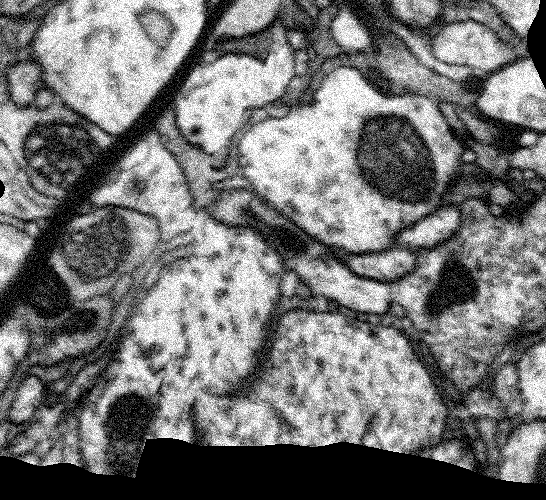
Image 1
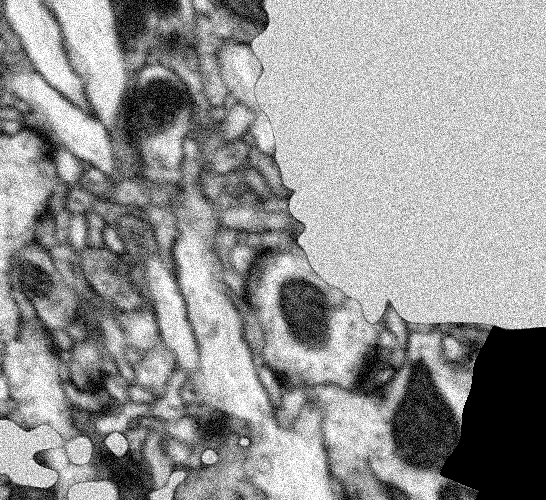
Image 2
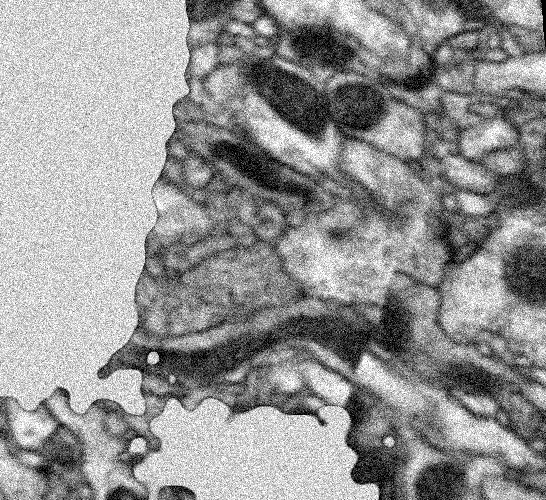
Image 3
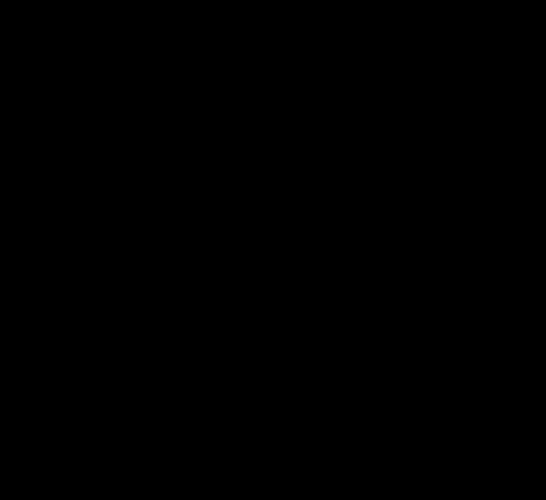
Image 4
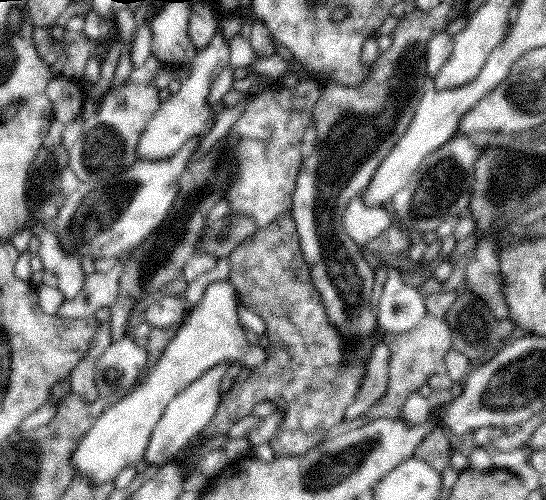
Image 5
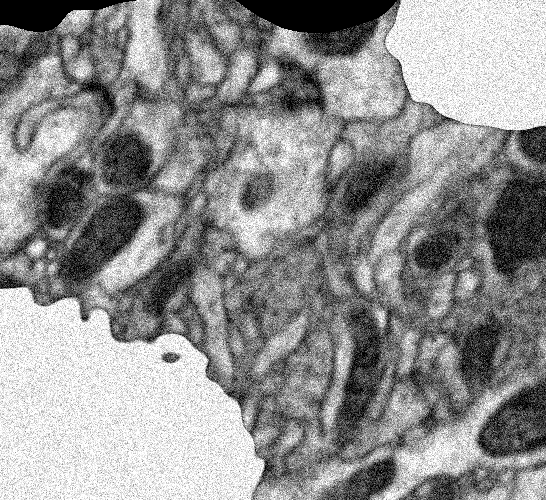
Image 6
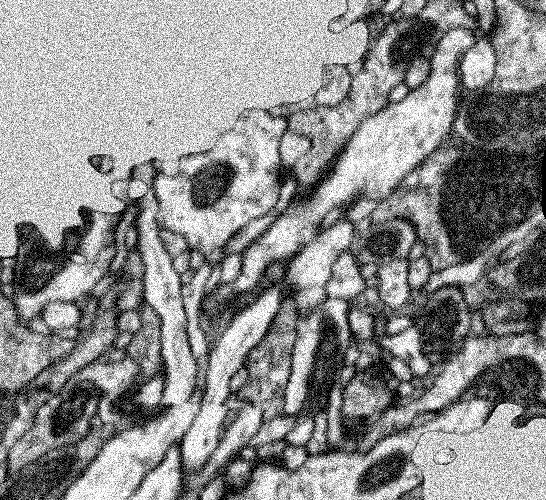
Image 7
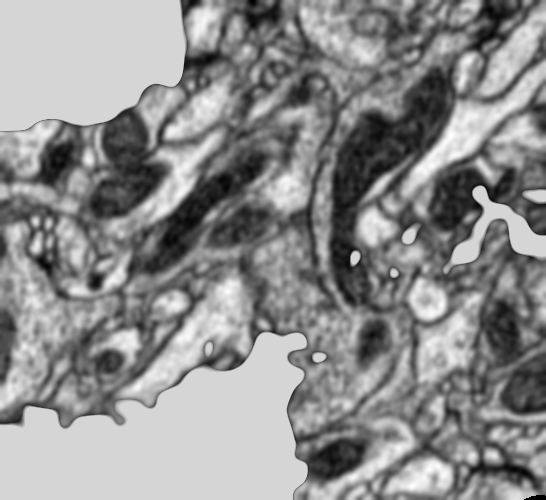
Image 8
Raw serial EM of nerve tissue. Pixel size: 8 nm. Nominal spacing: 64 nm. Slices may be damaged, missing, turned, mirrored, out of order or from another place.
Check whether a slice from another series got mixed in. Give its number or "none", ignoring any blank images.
1

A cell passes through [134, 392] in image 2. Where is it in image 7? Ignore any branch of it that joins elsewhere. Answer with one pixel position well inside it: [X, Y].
[363, 325]

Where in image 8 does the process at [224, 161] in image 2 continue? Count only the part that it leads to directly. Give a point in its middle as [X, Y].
[171, 305]

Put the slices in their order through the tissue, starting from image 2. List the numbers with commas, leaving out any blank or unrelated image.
2, 7, 6, 3, 5, 8

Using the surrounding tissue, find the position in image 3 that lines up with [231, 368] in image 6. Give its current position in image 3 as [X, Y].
[167, 233]

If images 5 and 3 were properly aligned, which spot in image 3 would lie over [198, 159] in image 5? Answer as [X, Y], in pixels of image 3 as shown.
[349, 200]

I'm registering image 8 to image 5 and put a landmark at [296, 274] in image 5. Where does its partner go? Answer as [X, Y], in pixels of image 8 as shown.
[307, 276]

